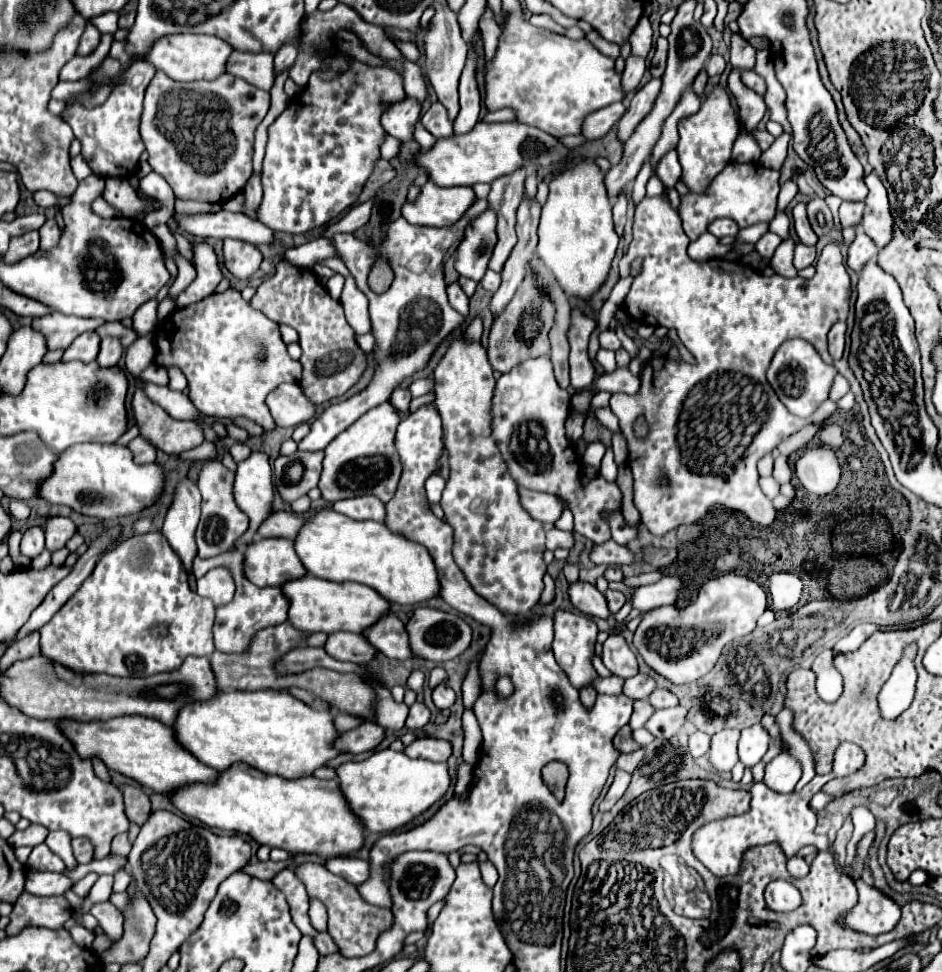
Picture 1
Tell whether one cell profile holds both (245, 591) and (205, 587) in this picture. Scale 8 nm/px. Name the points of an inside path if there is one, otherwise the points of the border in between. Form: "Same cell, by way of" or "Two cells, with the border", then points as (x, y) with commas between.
Two cells, with the border (197, 578), (203, 577), (208, 571), (215, 568), (226, 568), (231, 573), (235, 583), (234, 598), (231, 598), (231, 601), (225, 605), (215, 606)

